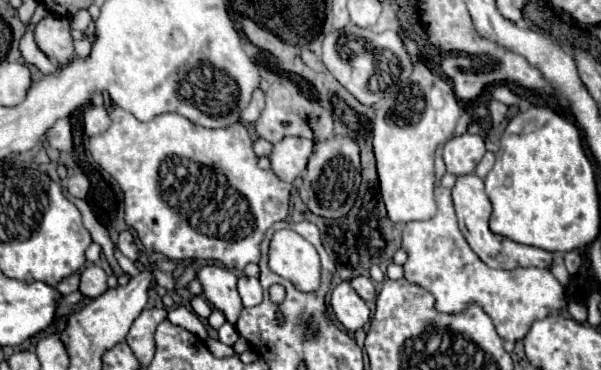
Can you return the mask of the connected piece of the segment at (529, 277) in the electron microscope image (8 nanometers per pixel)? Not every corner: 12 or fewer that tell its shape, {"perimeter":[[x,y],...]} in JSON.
{"perimeter":[[450,190],[408,222],[404,276],[438,312],[476,302],[504,340],[566,308],[546,268],[488,268]]}

